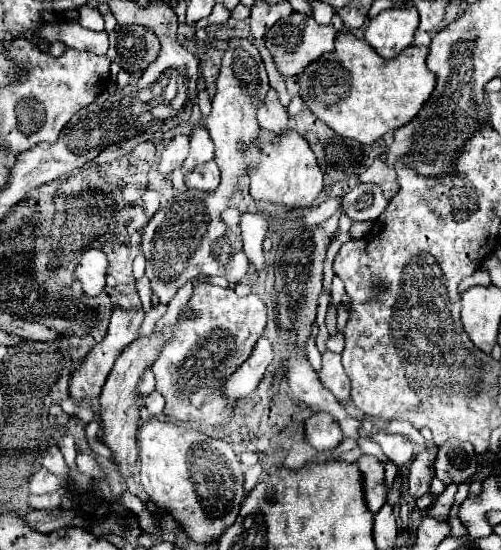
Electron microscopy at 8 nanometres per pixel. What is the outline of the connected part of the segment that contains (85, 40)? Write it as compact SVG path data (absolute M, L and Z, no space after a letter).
M63 21L63 23L47 23L39 29L39 35L47 39L49 43L53 41L63 41L67 47L79 49L79 51L89 51L95 55L105 55L107 53L107 31L91 31L81 27L77 21Z

